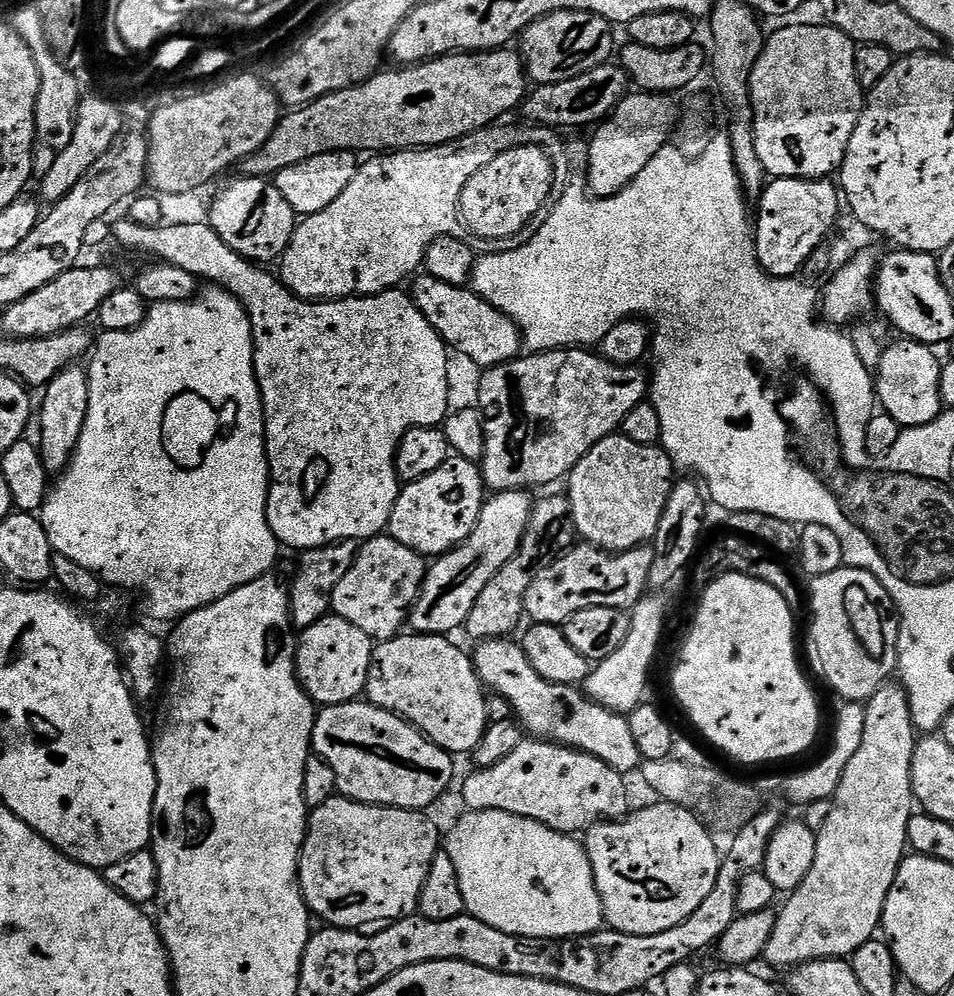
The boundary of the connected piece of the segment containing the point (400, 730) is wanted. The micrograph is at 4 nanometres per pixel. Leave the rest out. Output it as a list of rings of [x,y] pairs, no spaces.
[[[353,702],[321,707],[317,711],[316,725],[312,731],[312,752],[323,758],[330,766],[330,770],[334,770],[337,793],[347,796],[350,800],[357,800],[360,804],[424,810],[454,784],[453,753],[438,747],[419,728],[415,728],[401,716],[395,716],[393,712],[378,707],[377,704]]]

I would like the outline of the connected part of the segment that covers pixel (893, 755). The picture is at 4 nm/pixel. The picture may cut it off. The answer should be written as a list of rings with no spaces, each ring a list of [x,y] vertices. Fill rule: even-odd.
[[[903,683],[883,684],[863,705],[865,726],[862,744],[846,765],[836,794],[830,800],[832,809],[824,825],[816,832],[816,853],[810,874],[787,897],[784,909],[776,912],[774,934],[766,946],[763,963],[791,970],[811,960],[851,958],[867,940],[877,935],[884,919],[886,898],[896,881],[906,853],[909,851],[908,827],[914,815],[912,795],[912,759],[918,743],[918,729],[912,720],[908,692]]]

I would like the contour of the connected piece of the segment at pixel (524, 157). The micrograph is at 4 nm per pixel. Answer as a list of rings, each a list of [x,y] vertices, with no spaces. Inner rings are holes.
[[[523,144],[500,152],[494,162],[482,166],[482,170],[466,182],[460,195],[460,223],[473,241],[508,240],[518,235],[536,215],[539,217],[557,196],[558,182],[546,150]]]

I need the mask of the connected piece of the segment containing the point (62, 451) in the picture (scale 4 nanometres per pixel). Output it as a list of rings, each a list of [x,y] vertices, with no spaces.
[[[83,367],[64,368],[42,389],[44,397],[38,400],[38,420],[40,416],[40,457],[49,474],[59,474],[67,468],[76,452],[82,426],[86,422],[86,410],[90,406],[88,374]]]

